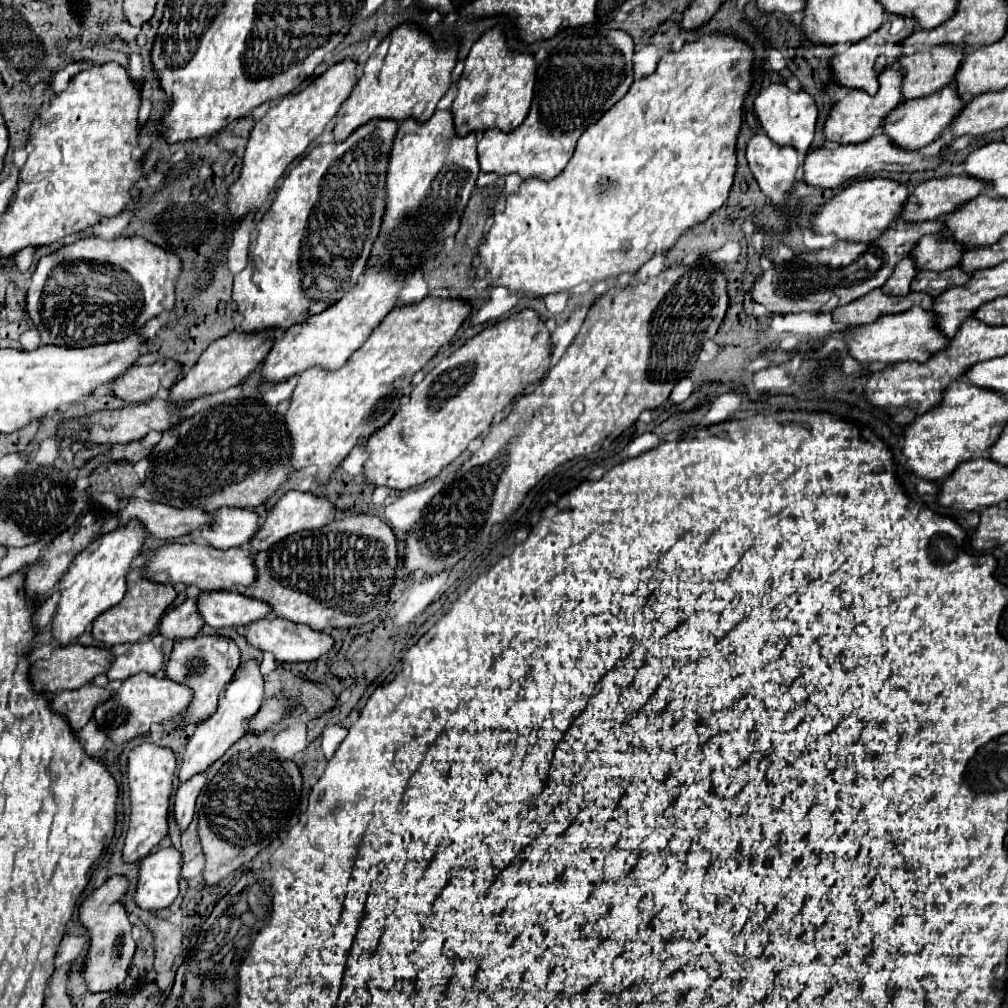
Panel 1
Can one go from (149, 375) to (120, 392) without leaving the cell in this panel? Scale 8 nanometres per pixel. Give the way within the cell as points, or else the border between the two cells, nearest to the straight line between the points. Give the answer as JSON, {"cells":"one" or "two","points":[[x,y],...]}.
{"cells":"one","points":[[136,384]]}

